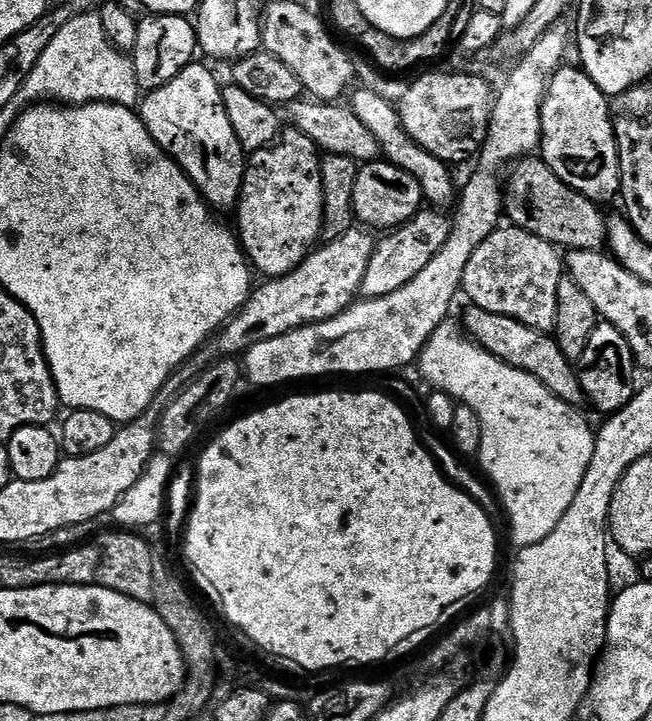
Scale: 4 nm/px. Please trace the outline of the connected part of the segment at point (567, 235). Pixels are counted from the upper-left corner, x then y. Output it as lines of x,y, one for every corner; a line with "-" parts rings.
525,158
515,161
514,167
507,173
504,189
507,219
512,219
509,221
515,227
555,244
561,250
594,250
605,247
608,221
605,213
600,213
600,208
597,201
566,186
566,182
562,182
562,178
558,178
558,174
554,174
554,170
550,170
550,166
546,166
543,159

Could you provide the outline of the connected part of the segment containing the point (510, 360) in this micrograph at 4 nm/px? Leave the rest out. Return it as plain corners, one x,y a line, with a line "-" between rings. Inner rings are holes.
475,306
467,310
469,312
465,314
464,320
462,319
463,327
467,335
471,336
476,343
481,344
487,352
494,354
502,362
538,378
542,386
546,386
550,394
562,398
562,402
573,406
585,403
586,397
580,385
577,365
568,360
566,354
562,354
555,335
539,332
514,318
506,318
502,314
490,314
490,310
482,310

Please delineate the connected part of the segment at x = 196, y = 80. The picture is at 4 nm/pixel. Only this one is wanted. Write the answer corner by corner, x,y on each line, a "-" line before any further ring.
188,64
172,81
166,82
160,89
149,91
143,97
138,111
154,142
158,142
161,150
180,165
180,169
188,175
209,205
216,210
235,209
240,203
240,191
244,185
246,153
238,142
238,134
234,134
234,126
230,126
230,118
226,118
224,88
216,81
215,74
207,68
209,65
204,64

